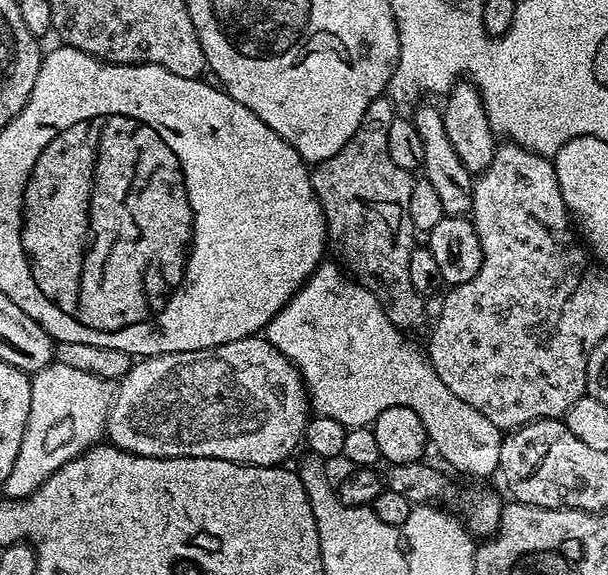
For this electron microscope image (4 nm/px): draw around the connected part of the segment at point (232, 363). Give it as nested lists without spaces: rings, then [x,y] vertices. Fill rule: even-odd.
[[[250,337],[224,343],[211,349],[198,351],[180,351],[179,353],[163,353],[141,357],[130,366],[129,372],[119,380],[115,387],[113,404],[109,410],[109,419],[105,423],[105,435],[114,447],[123,449],[132,455],[143,457],[163,457],[164,459],[186,459],[187,457],[203,457],[204,459],[218,459],[232,463],[247,463],[250,467],[276,467],[286,462],[285,458],[296,447],[303,443],[305,424],[311,418],[311,404],[305,389],[305,381],[296,365],[287,358],[275,345],[271,345],[264,337]]]

